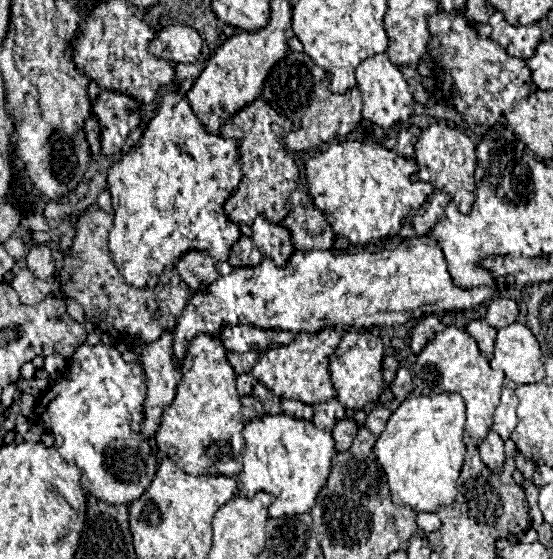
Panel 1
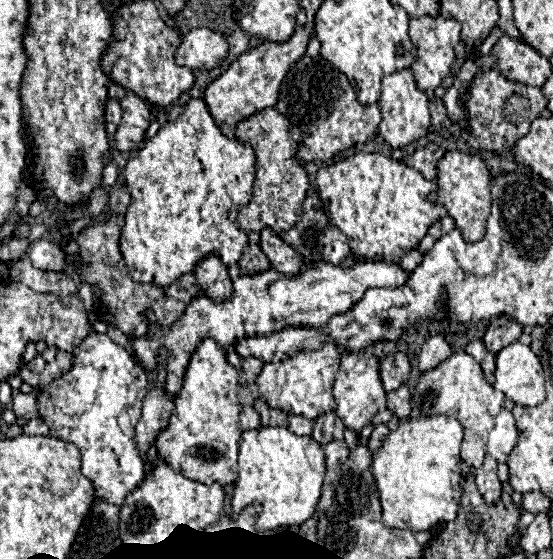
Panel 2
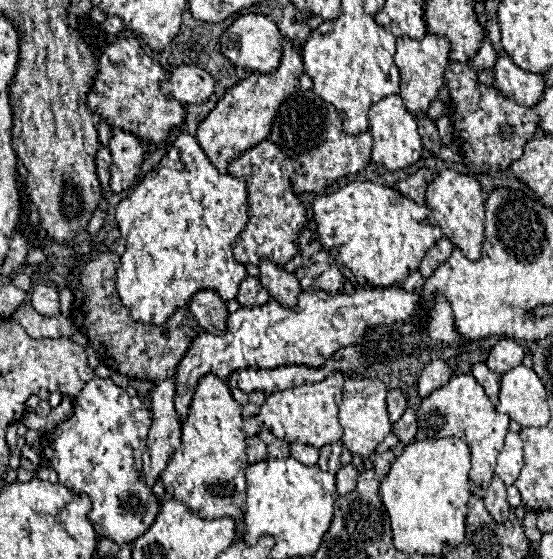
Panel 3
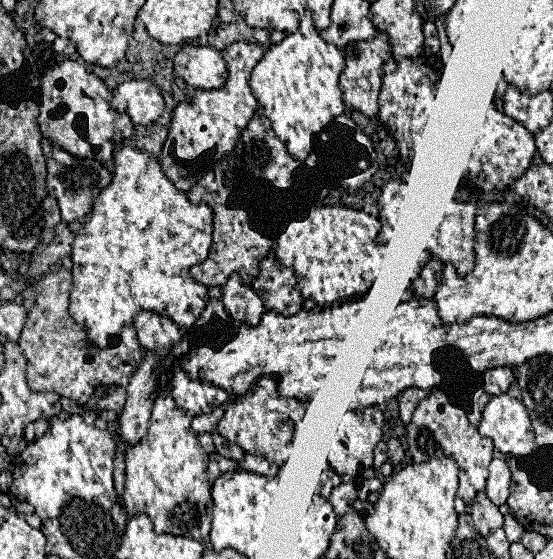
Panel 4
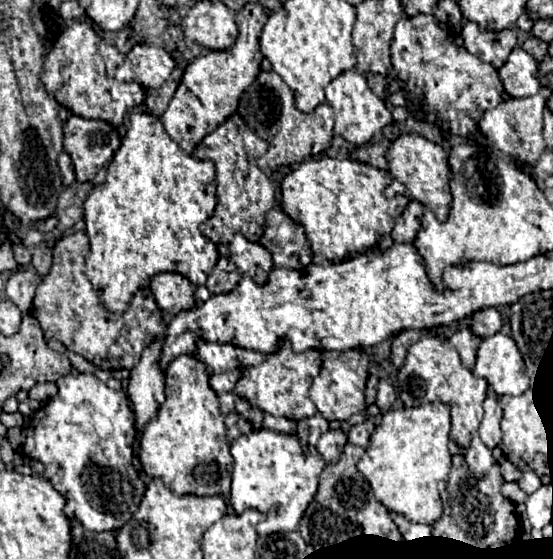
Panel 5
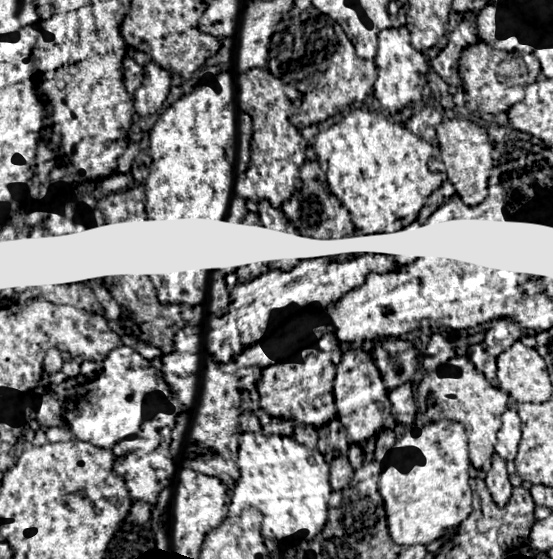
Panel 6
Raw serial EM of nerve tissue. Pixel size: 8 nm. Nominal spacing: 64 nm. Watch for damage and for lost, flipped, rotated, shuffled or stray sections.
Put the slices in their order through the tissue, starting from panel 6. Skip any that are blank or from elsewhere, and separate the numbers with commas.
6, 2, 3, 1, 5, 4

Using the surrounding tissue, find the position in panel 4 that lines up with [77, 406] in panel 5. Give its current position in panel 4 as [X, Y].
[63, 446]

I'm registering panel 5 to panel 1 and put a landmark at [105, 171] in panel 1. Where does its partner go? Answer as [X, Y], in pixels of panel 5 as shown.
[79, 198]

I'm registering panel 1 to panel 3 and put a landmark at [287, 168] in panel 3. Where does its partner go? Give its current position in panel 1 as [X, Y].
[277, 128]

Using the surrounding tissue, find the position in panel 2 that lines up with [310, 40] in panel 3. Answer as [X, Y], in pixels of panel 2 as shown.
[324, 9]

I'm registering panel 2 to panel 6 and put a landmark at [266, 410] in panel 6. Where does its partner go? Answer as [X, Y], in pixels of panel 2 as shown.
[266, 406]

